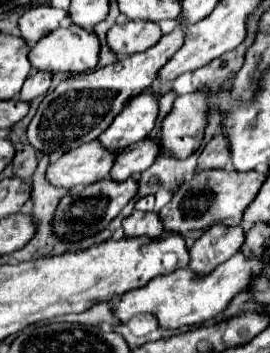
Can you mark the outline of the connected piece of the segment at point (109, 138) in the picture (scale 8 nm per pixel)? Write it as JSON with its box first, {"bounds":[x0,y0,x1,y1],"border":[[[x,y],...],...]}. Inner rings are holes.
{"bounds":[98,95,158,151],"border":[[[138,95],[134,97],[120,115],[112,121],[112,125],[98,137],[100,145],[106,151],[120,151],[152,131],[158,115],[158,99],[152,95]]]}

